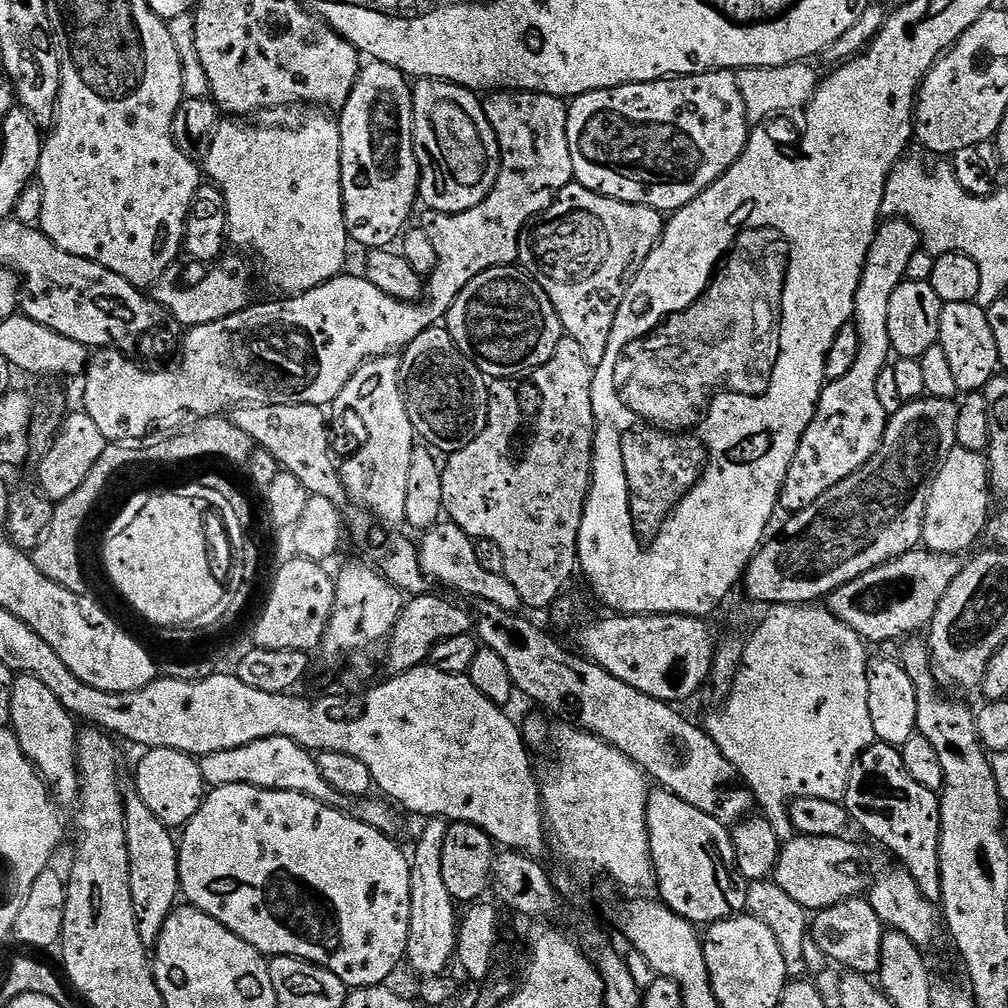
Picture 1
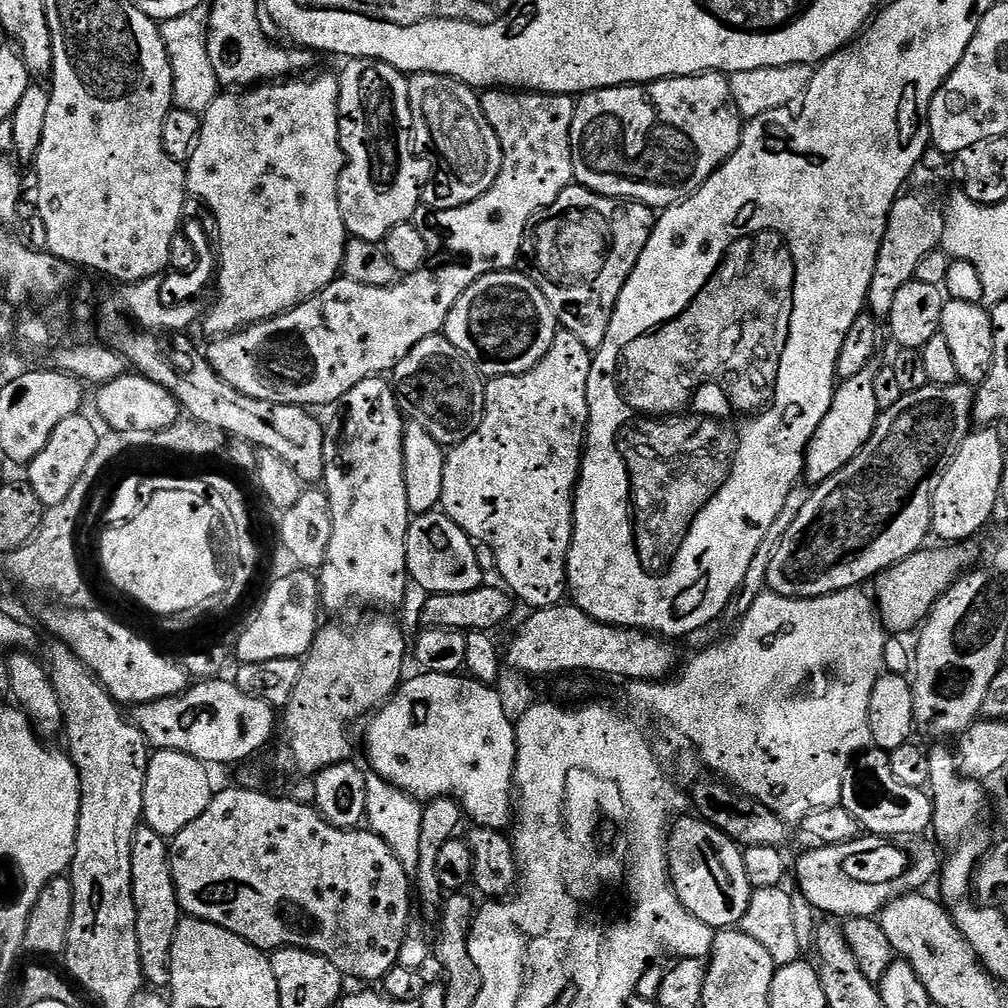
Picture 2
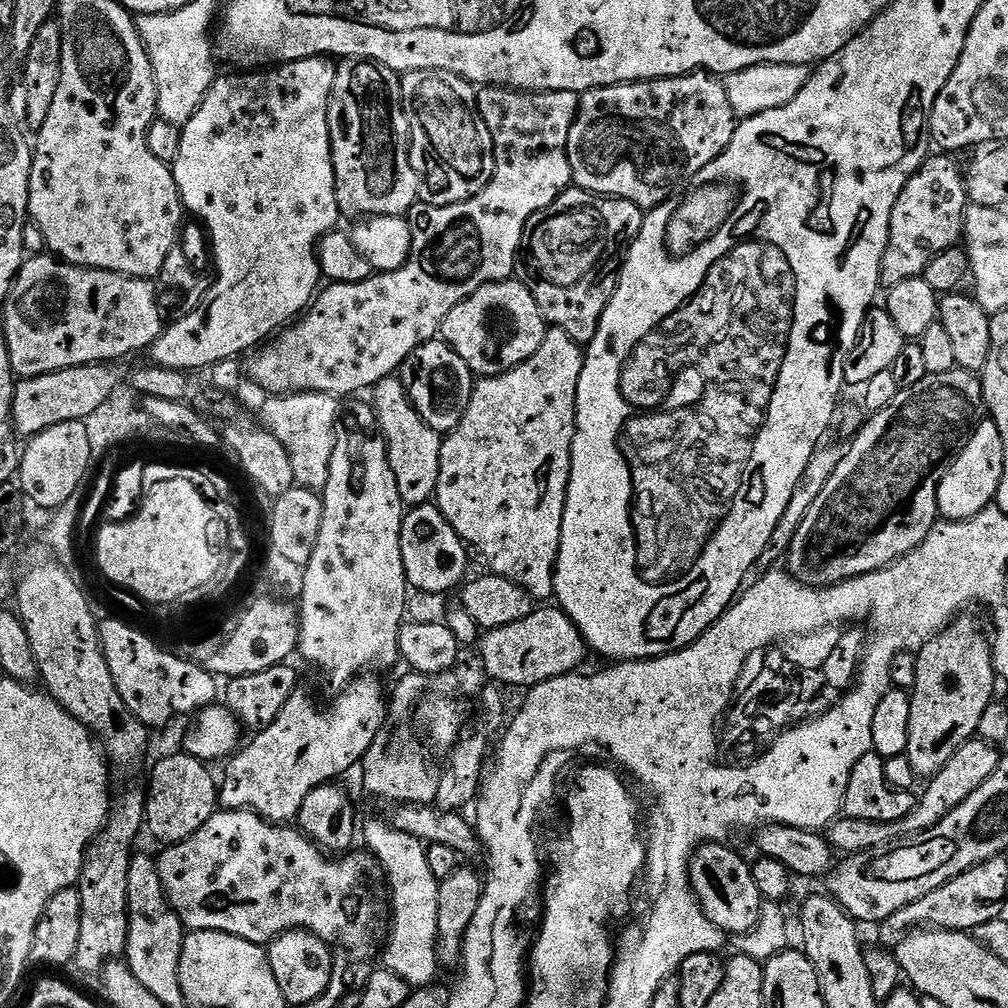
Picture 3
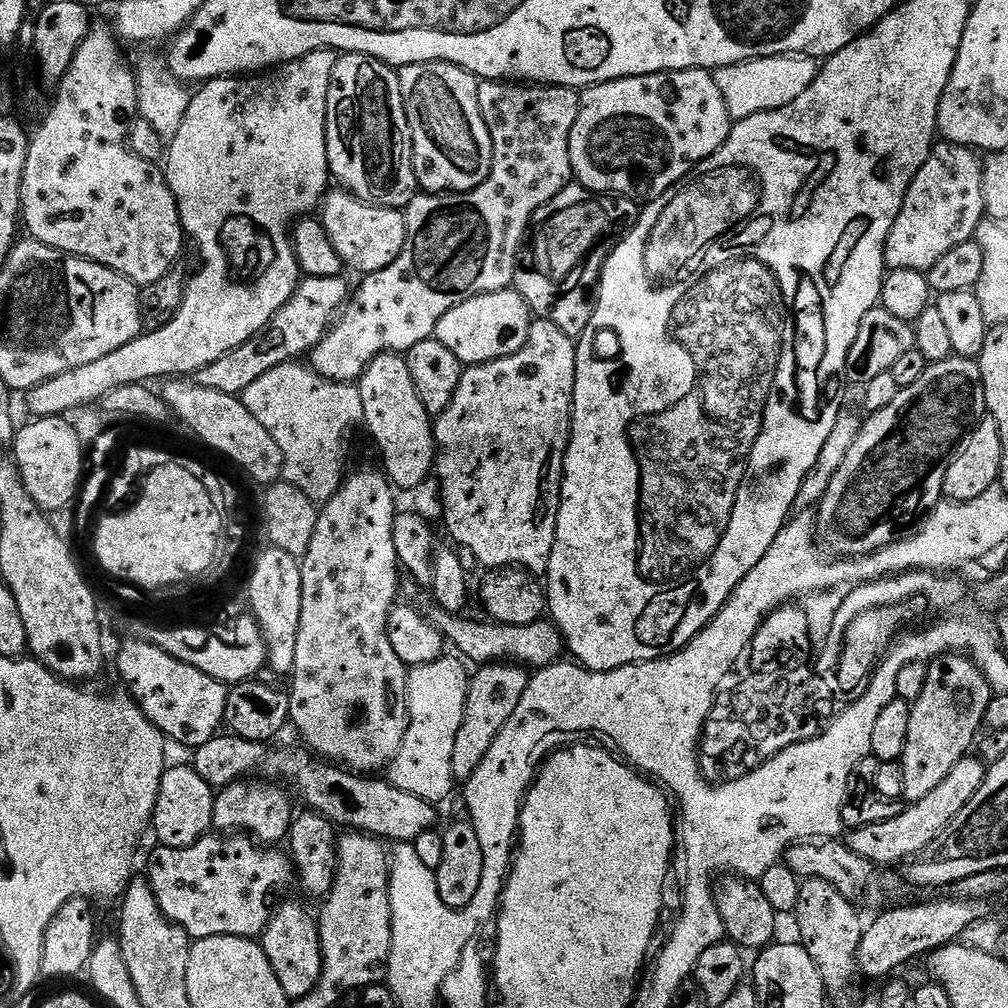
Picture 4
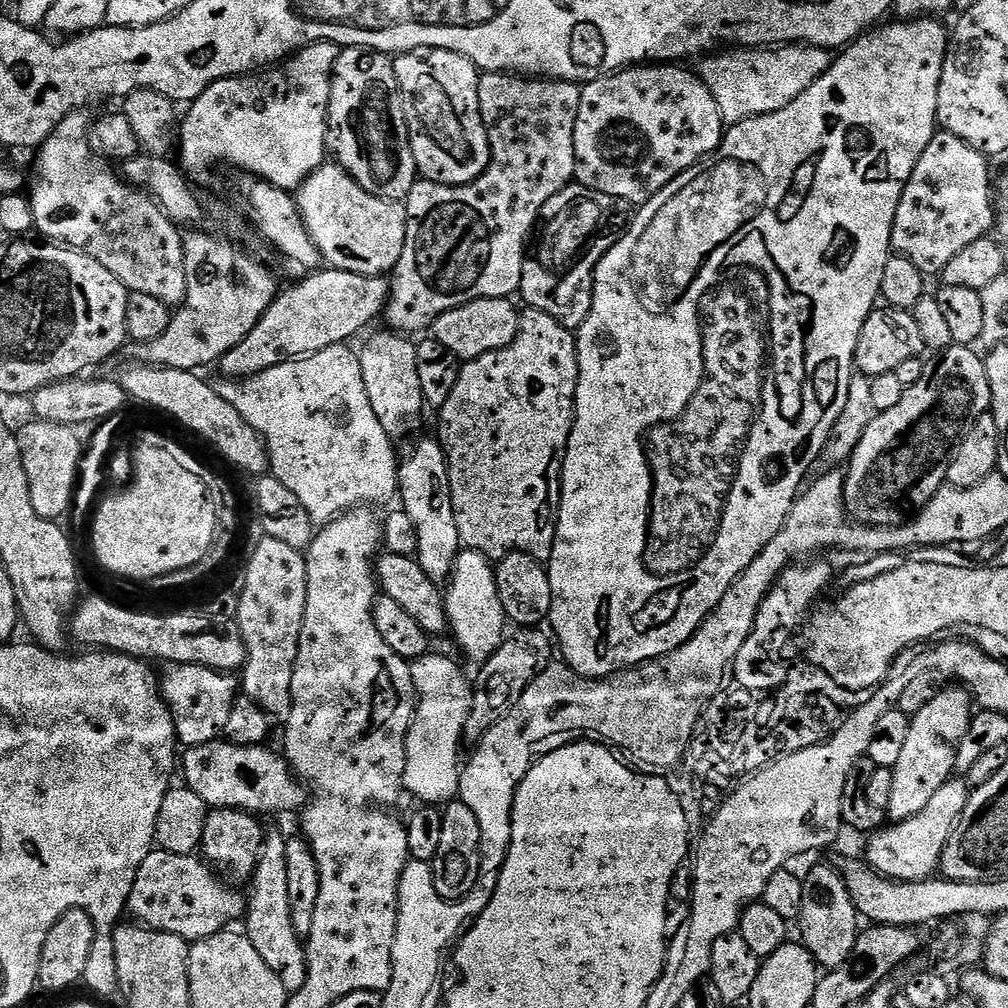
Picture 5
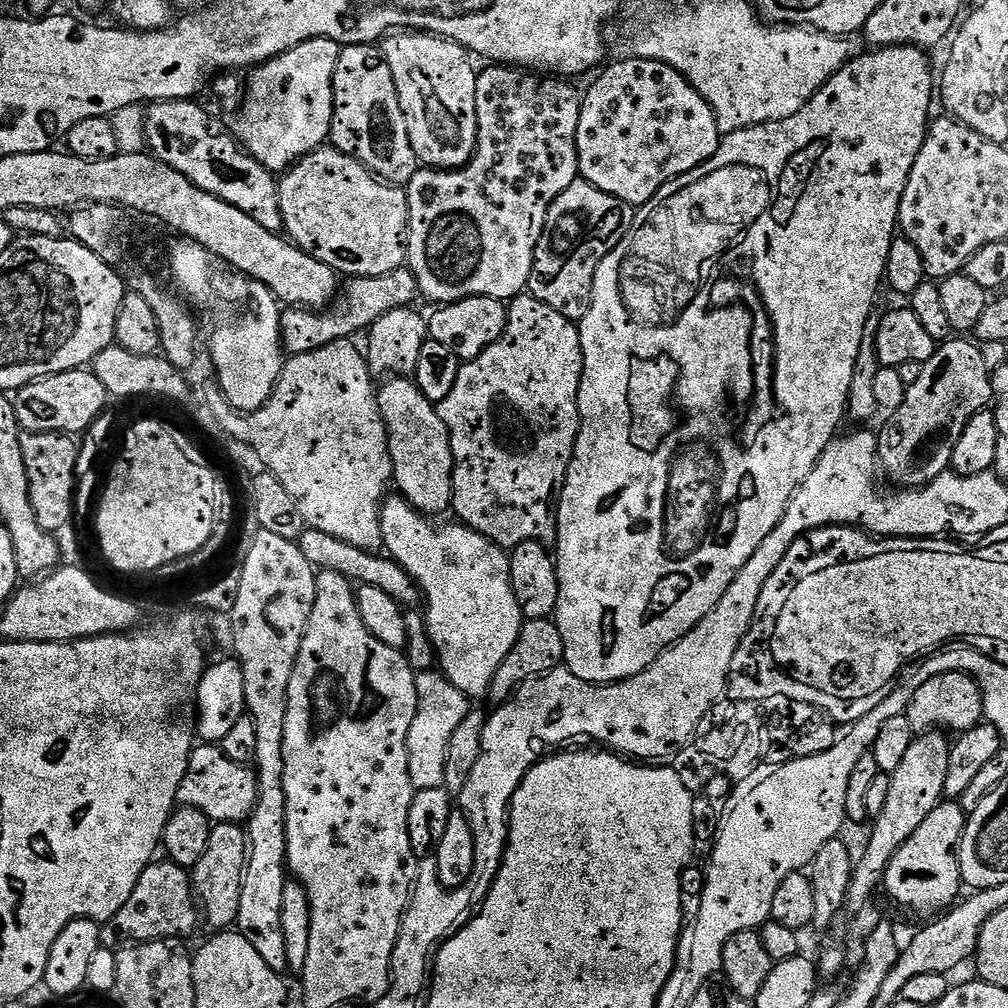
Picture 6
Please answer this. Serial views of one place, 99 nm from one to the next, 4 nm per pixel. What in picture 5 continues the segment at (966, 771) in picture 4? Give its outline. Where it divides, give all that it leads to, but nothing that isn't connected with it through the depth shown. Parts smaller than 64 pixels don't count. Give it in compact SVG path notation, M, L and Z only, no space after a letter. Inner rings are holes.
M953 778L945 782L930 802L914 818L889 823L867 837L866 859L875 872L889 876L891 880L931 880L940 868L940 859L954 834L956 824L966 810L970 795L967 779Z

